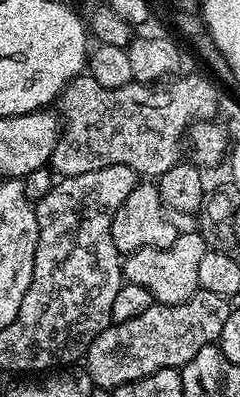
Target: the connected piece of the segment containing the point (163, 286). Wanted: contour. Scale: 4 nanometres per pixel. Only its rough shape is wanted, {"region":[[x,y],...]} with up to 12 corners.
{"region":[[178,233],[167,248],[124,259],[124,281],[154,303],[183,304],[199,288],[206,240]]}

